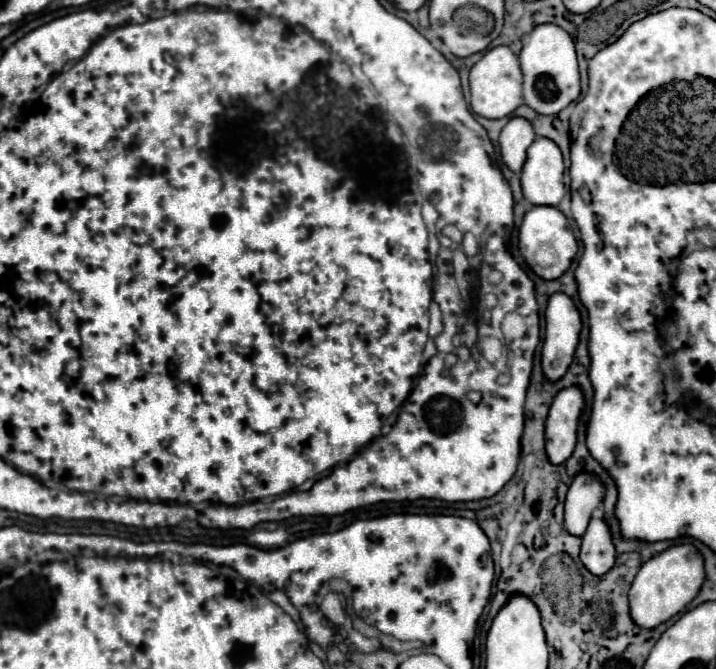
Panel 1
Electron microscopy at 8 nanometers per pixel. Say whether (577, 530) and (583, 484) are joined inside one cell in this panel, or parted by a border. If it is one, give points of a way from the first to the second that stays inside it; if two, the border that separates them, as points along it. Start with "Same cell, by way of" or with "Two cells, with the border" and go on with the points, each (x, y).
Same cell, by way of (576, 507)

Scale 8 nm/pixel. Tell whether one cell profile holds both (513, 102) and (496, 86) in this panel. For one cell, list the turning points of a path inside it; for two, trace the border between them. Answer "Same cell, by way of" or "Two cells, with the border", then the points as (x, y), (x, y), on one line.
Same cell, by way of (505, 93)

